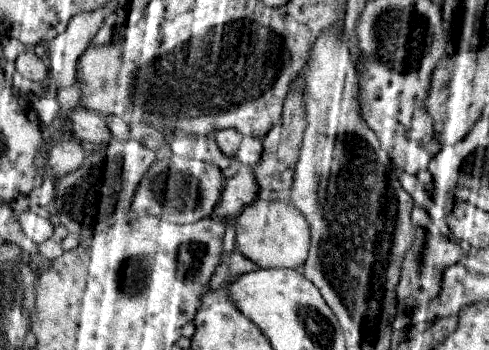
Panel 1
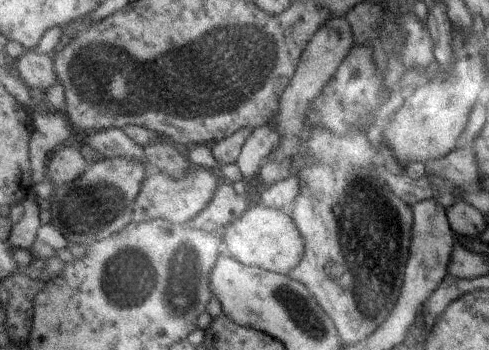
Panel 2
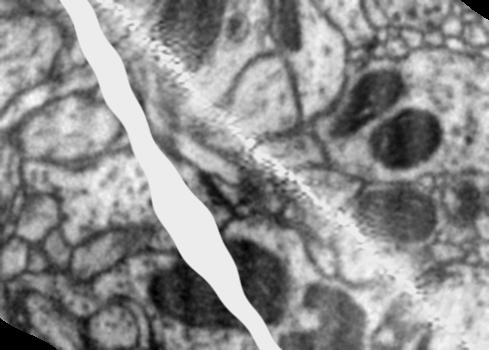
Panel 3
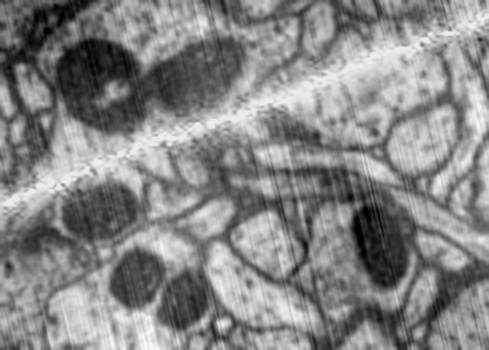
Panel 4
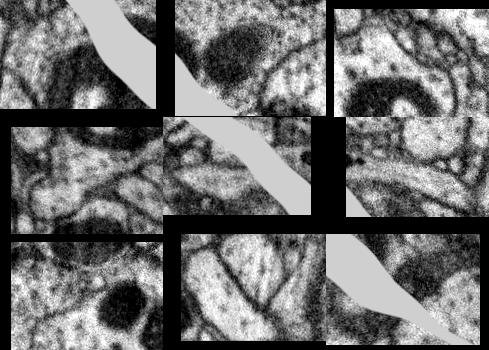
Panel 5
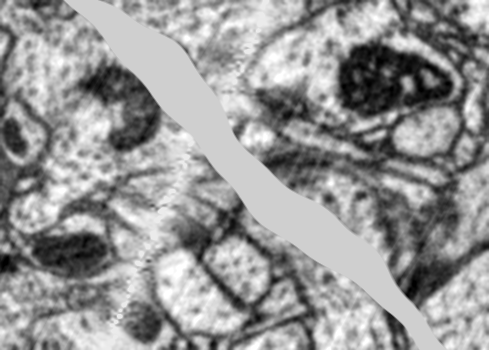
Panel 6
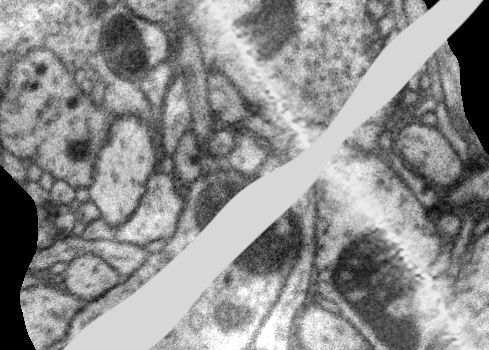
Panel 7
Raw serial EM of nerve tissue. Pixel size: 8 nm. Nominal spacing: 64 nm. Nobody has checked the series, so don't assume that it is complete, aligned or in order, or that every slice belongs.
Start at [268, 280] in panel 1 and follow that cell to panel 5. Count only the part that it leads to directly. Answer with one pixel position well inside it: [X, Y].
[220, 299]

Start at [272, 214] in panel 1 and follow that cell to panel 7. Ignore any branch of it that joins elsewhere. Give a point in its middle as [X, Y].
[156, 219]

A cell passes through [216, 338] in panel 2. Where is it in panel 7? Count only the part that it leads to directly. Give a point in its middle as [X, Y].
[87, 277]

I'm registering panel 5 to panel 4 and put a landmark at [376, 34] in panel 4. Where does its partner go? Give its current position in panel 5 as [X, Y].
[400, 27]

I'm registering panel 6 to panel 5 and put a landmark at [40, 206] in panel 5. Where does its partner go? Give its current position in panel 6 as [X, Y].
[20, 217]

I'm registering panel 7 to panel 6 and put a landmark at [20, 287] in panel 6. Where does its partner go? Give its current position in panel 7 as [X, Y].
[74, 15]

